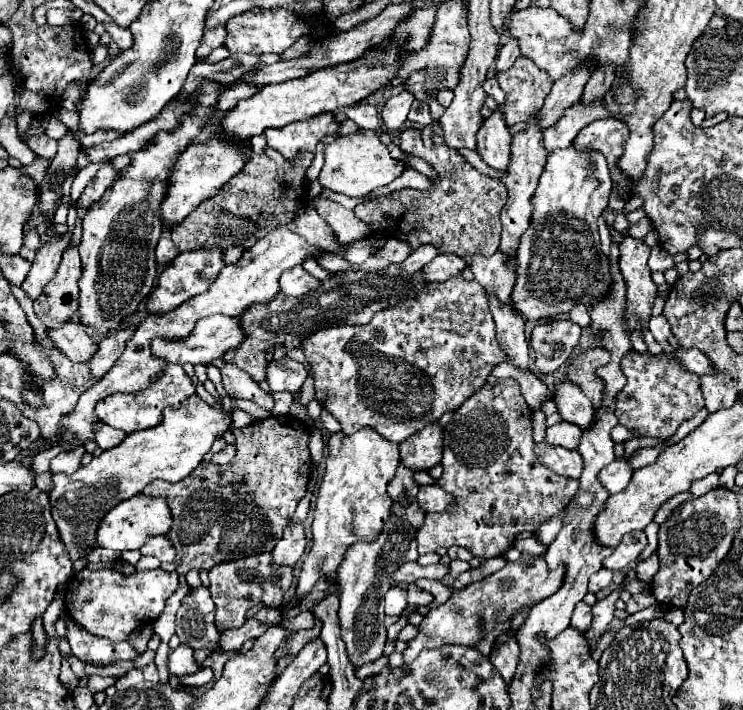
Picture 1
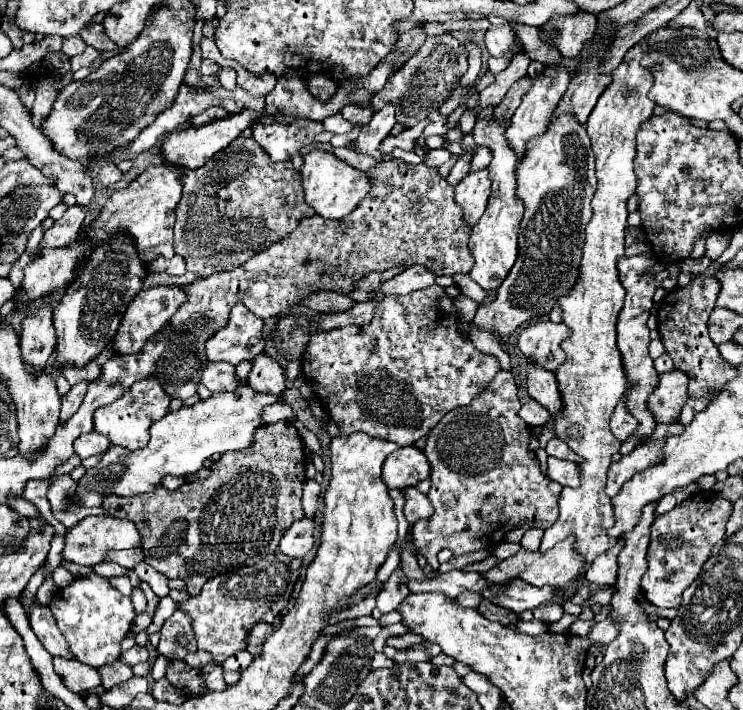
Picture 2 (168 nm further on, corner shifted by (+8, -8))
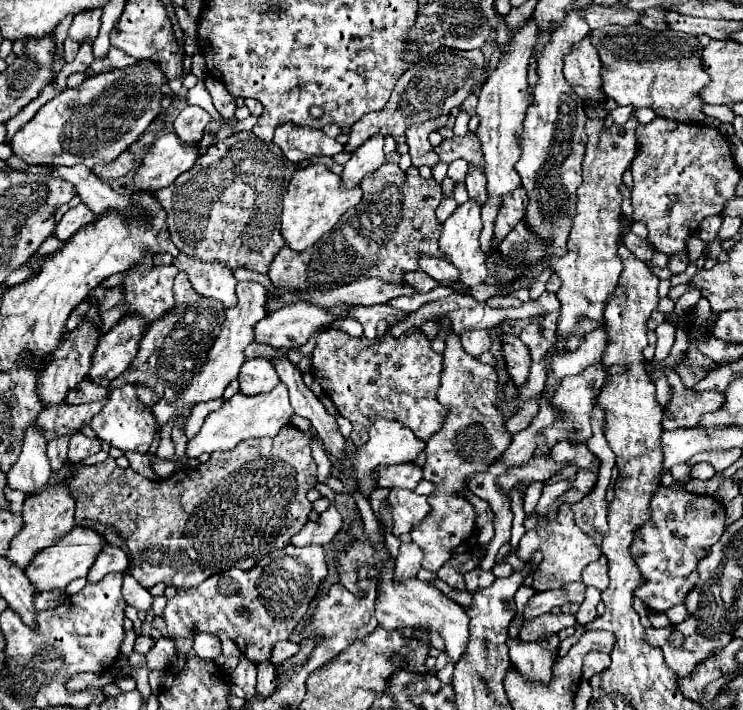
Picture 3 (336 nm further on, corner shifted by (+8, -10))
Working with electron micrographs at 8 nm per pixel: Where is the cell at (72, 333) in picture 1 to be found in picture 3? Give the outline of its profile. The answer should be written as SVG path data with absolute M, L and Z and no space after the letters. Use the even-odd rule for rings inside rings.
M85 378L75 392L67 394L67 404L83 404L83 402L95 402L103 400L107 396L107 388L95 384L91 378Z

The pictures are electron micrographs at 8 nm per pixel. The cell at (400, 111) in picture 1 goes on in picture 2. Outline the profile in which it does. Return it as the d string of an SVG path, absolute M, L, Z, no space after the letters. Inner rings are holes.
M383 106L377 114L373 114L371 122L361 128L359 138L355 140L355 152L373 156L379 162L387 160L387 154L379 152L379 146L393 126L395 126L395 108Z

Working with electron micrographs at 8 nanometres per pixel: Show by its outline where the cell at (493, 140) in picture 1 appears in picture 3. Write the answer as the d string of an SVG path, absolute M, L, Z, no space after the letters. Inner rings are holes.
M469 198L465 204L457 206L455 212L443 222L443 232L439 238L441 252L447 256L449 262L453 262L461 270L461 282L467 286L483 284L489 276L485 254L479 250L479 232L481 232L481 204Z

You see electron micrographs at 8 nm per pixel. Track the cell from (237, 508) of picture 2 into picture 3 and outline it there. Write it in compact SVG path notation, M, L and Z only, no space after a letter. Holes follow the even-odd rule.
M283 426L275 438L243 440L235 450L213 454L211 460L197 470L179 470L163 480L147 480L133 468L119 468L109 456L101 464L79 468L69 482L69 492L75 496L77 506L75 524L85 528L93 528L95 522L113 524L133 554L129 572L145 588L165 582L167 586L173 584L183 590L199 586L209 576L231 568L251 570L263 556L285 548L291 536L309 520L311 502L305 494L317 484L317 464L309 450L311 436L311 430L301 432L293 426Z

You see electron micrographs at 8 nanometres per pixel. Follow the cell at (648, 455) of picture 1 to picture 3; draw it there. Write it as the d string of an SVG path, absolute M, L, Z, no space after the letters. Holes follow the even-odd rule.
M667 368L665 376L673 388L673 400L665 408L665 416L661 422L663 430L691 428L691 426L699 424L701 414L717 410L723 402L723 394L713 392L713 390L707 390L707 392L701 392L699 396L693 396L693 392L689 388L683 388L679 374L671 372L671 368Z

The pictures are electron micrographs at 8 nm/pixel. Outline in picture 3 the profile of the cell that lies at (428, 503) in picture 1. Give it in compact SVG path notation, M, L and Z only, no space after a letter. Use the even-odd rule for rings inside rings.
M393 488L387 500L393 512L393 534L395 536L411 532L411 528L419 524L431 510L425 496L419 496L403 488Z

